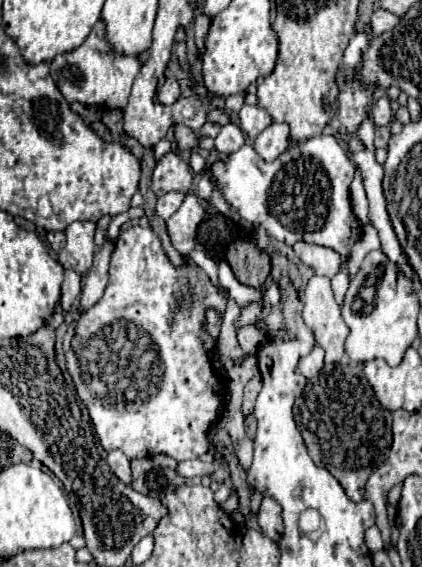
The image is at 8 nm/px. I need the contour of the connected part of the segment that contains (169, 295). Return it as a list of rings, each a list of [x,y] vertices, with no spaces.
[[[131,226],[129,230],[123,230],[119,234],[119,238],[115,242],[111,266],[109,266],[109,284],[105,288],[105,294],[97,304],[93,304],[89,310],[81,312],[81,316],[77,320],[75,336],[73,336],[73,342],[71,342],[71,350],[67,352],[67,368],[69,368],[71,380],[75,384],[77,396],[87,406],[95,434],[97,434],[105,452],[119,448],[131,460],[133,458],[151,458],[151,456],[157,456],[157,454],[167,454],[167,456],[173,456],[175,460],[193,460],[193,458],[207,452],[207,432],[217,418],[217,410],[219,410],[219,404],[221,404],[219,396],[223,392],[223,384],[221,384],[223,380],[219,380],[215,376],[213,368],[211,368],[209,350],[213,348],[213,340],[209,340],[209,334],[207,334],[207,328],[205,328],[205,308],[209,308],[209,304],[213,304],[213,308],[221,308],[221,312],[223,312],[225,310],[225,298],[227,298],[227,292],[217,290],[199,266],[187,264],[183,268],[175,268],[167,260],[163,246],[161,246],[159,238],[153,234],[151,228]]]

